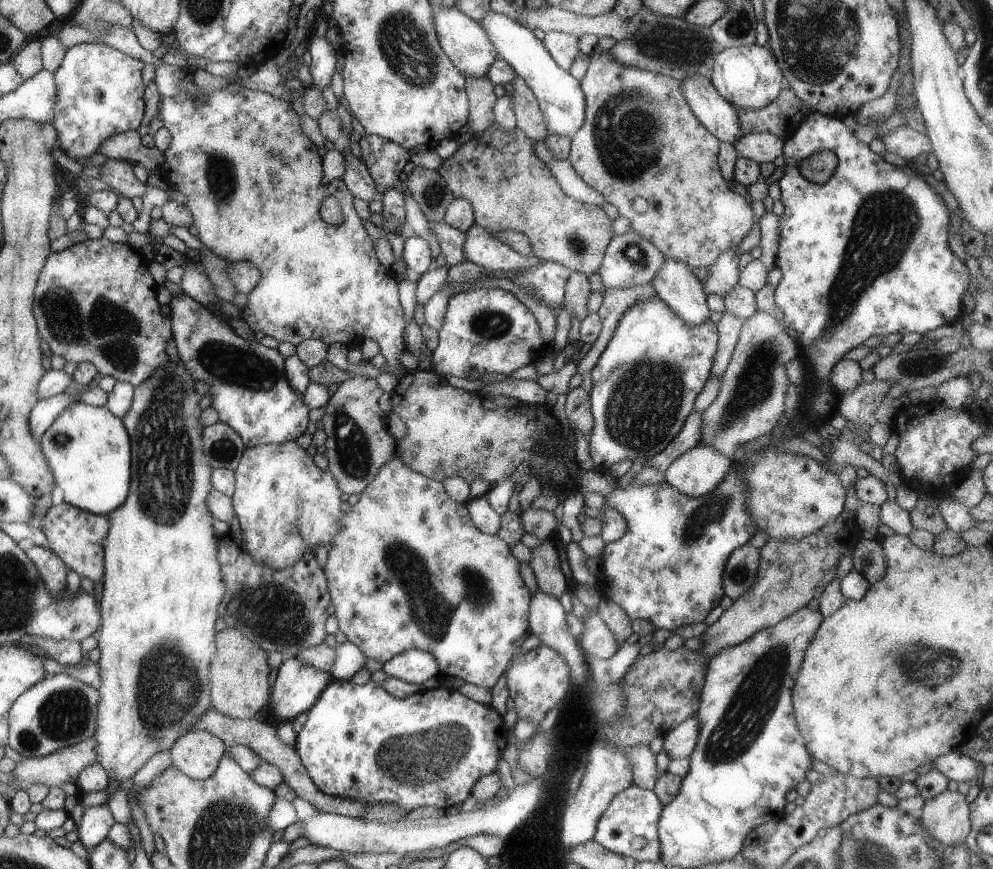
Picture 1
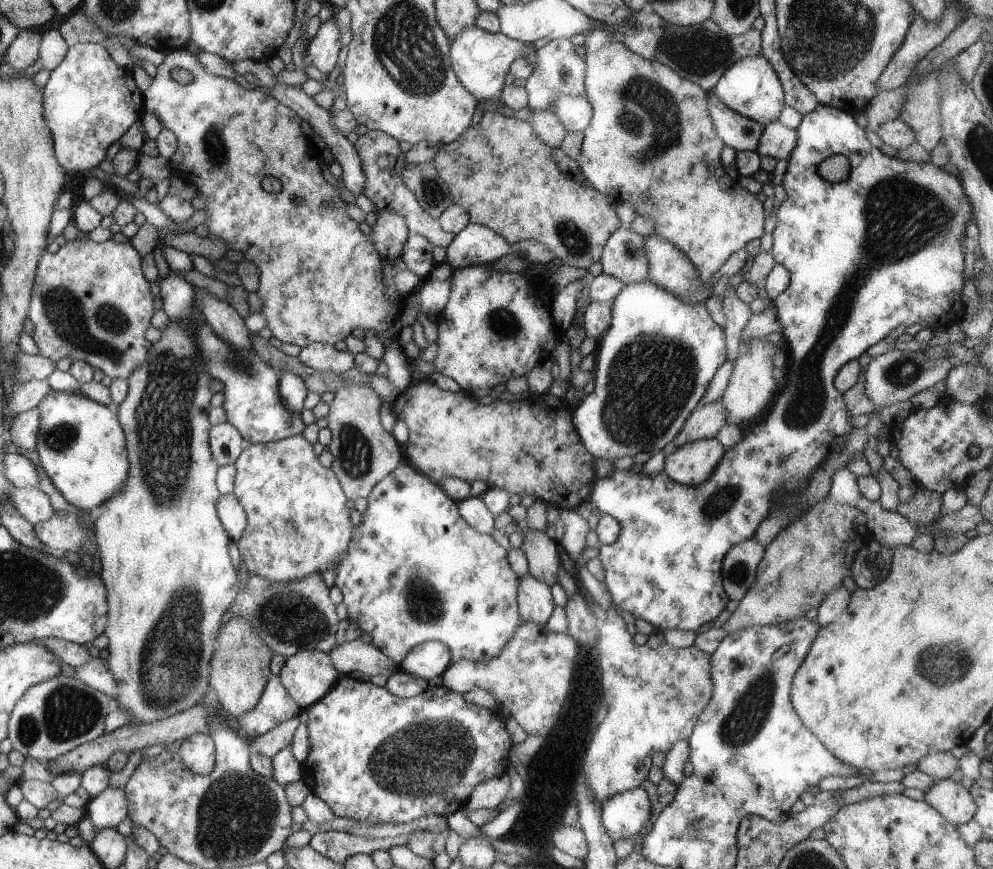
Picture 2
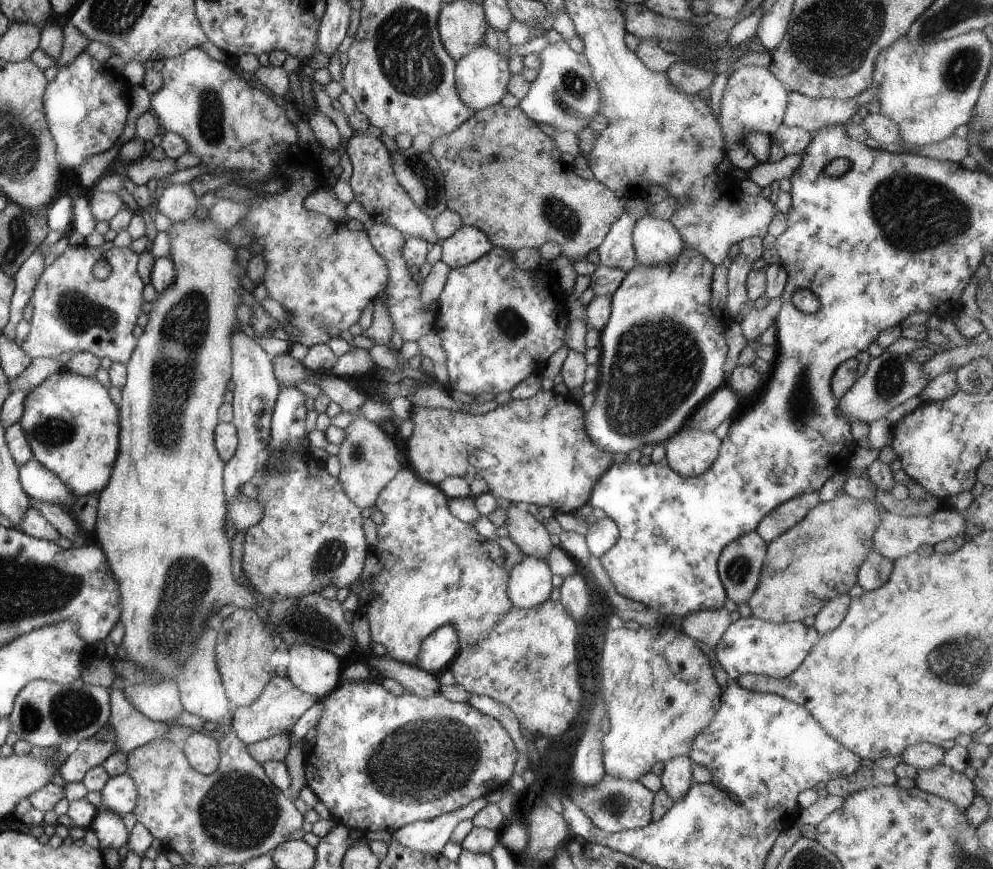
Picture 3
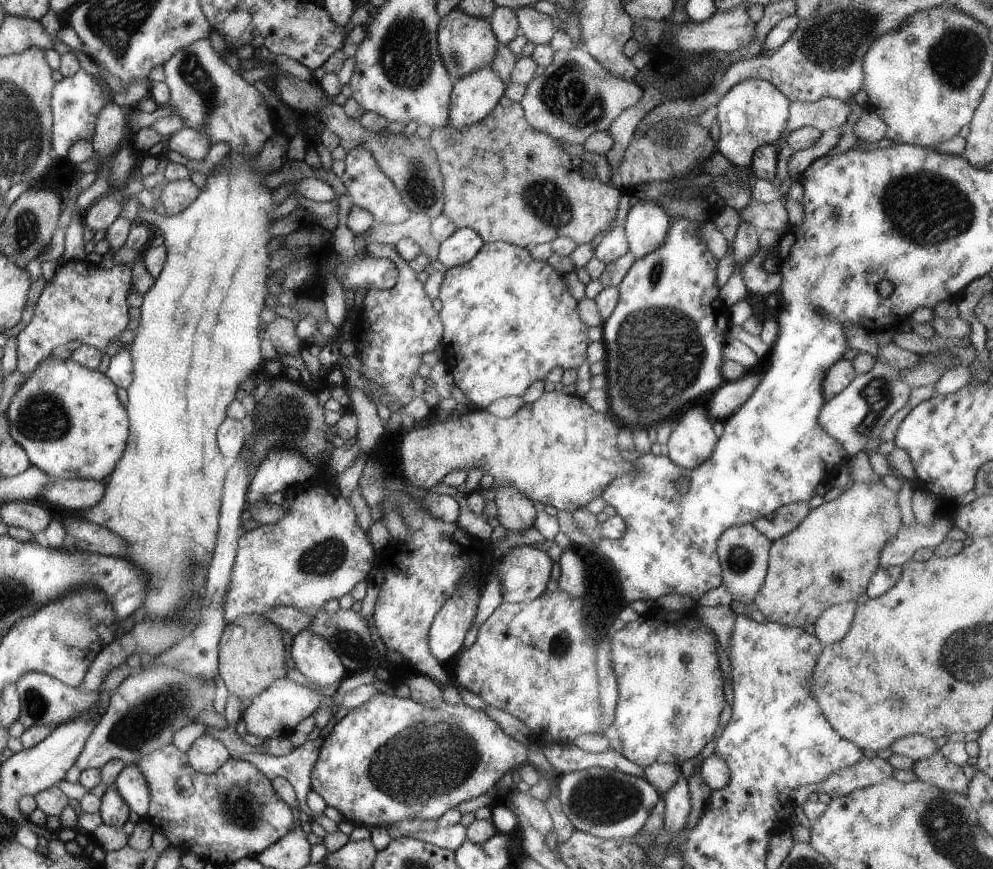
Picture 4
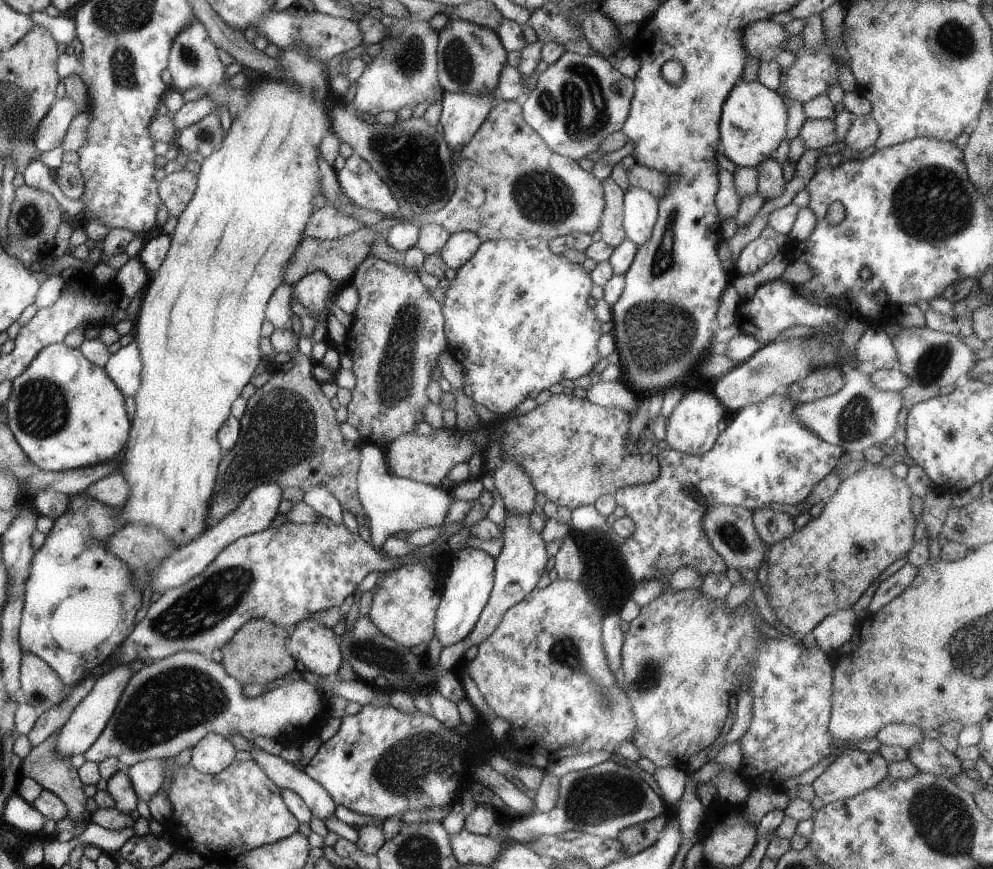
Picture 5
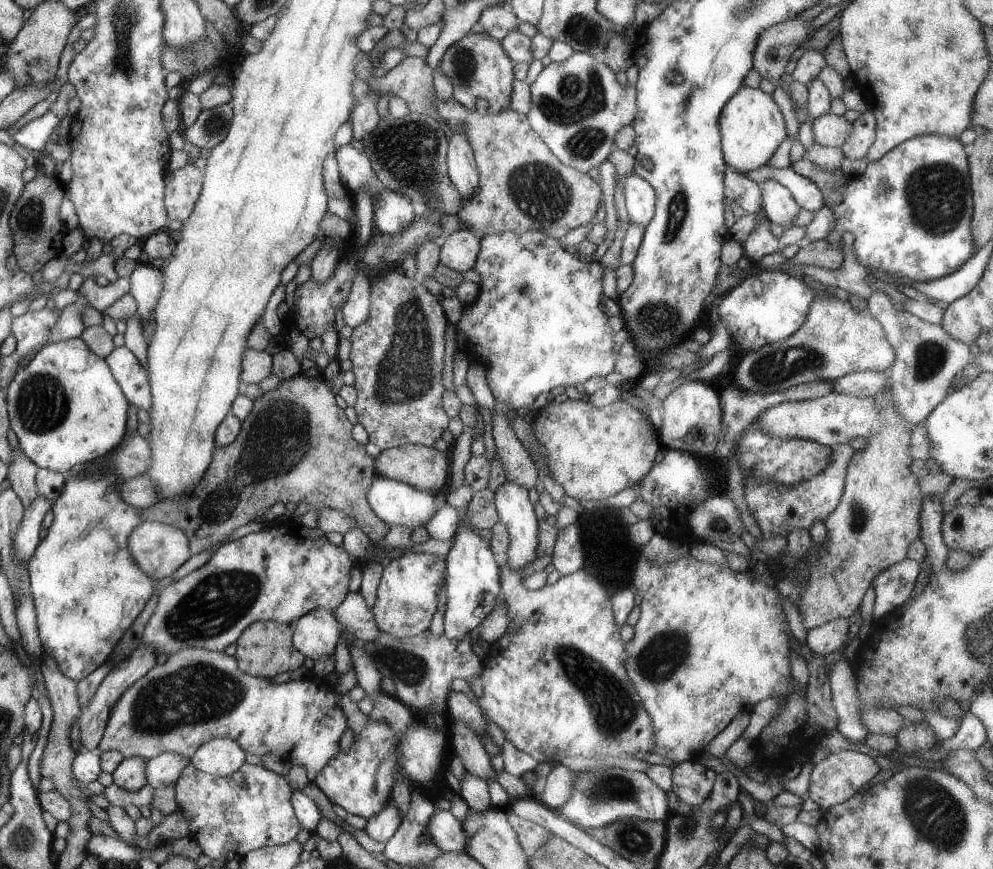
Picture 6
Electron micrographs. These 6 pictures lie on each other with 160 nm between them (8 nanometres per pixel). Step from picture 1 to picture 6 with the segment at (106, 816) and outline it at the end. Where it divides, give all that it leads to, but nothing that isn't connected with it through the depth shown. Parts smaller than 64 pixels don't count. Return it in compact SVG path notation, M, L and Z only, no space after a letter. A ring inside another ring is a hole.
M162 753L147 760L147 783L154 789L172 786L191 763L191 757L174 753Z

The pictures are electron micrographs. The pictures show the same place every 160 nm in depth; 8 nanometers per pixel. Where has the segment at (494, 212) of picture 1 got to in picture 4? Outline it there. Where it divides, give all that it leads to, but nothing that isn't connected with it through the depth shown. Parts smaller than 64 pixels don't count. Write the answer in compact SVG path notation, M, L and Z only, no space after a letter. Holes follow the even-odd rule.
M506 95L498 101L498 104L496 104L496 106L488 113L488 116L486 116L484 120L462 129L456 129L450 125L435 128L431 133L429 141L437 154L441 173L443 174L443 191L445 196L443 215L447 216L448 220L453 222L453 225L457 229L468 227L469 229L474 230L474 232L477 232L481 236L481 239L485 243L502 241L527 248L531 251L532 248L538 244L553 241L558 237L568 237L575 240L579 246L583 243L591 242L591 240L599 232L602 232L604 229L612 226L615 218L617 217L617 208L619 207L622 191L618 187L604 184L598 179L588 179L582 177L580 170L572 165L572 157L568 154L564 147L562 147L555 138L552 138L545 132L540 132L538 129L530 126L526 120L522 105L516 101L512 101L506 97Z

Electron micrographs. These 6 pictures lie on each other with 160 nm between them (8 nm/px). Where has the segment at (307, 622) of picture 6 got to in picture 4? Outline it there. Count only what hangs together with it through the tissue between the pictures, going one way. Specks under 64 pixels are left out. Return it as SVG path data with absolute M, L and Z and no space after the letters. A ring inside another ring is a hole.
M308 629L293 636L290 656L295 668L318 686L340 683L350 675L326 639Z

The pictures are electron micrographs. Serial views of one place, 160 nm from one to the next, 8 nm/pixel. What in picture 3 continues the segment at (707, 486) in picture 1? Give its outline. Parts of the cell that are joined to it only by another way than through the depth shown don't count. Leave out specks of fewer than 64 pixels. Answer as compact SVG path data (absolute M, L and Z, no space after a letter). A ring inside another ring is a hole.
M682 427L665 442L664 462L683 477L706 472L719 455L721 439L714 431Z

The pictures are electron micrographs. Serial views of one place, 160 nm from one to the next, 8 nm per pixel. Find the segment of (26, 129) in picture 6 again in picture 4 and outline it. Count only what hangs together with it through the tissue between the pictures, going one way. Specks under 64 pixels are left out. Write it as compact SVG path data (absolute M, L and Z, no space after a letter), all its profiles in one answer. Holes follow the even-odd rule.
M80 69L74 76L63 78L54 86L52 91L51 107L53 114L51 151L64 158L68 154L68 149L74 142L81 138L94 136L96 117L100 110L108 102L116 102L118 96L113 92L109 95L102 92L100 84L96 82L90 74Z

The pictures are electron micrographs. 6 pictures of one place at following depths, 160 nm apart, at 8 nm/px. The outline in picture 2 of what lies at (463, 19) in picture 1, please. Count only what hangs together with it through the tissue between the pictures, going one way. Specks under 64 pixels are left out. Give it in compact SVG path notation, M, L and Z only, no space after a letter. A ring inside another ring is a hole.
M476 26L462 28L462 32L454 40L449 40L449 43L451 66L456 77L479 102L501 94L510 64L524 54L524 43L507 38L501 33L485 32Z

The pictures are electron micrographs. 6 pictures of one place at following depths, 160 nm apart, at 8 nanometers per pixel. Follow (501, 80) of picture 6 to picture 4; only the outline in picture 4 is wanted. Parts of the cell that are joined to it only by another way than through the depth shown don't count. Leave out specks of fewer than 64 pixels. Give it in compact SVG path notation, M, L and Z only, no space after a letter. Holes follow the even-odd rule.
M458 8L440 19L437 43L444 68L446 68L454 81L468 76L476 69L486 67L487 65L491 66L499 45L490 21L468 16Z

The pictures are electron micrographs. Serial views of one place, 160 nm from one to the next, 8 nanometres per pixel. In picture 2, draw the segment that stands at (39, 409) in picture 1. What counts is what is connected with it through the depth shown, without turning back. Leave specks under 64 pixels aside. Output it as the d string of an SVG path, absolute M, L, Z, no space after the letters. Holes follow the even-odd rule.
M37 407L18 414L10 424L7 437L20 450L36 451L40 422L42 422L42 416L40 416L40 410Z

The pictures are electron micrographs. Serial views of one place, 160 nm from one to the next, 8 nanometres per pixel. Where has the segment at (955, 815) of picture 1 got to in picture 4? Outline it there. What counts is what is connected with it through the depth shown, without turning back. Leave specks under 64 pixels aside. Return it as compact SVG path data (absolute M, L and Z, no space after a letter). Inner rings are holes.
M939 750L932 756L914 761L916 776L946 792L966 794L969 780L960 765L950 762Z

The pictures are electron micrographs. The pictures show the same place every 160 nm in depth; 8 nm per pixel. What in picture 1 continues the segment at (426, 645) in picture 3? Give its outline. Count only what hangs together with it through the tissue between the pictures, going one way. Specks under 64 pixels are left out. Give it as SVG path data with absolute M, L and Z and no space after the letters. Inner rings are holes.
M408 649L383 663L388 677L399 678L412 684L423 685L430 678L440 677L440 667L434 655L424 649Z

